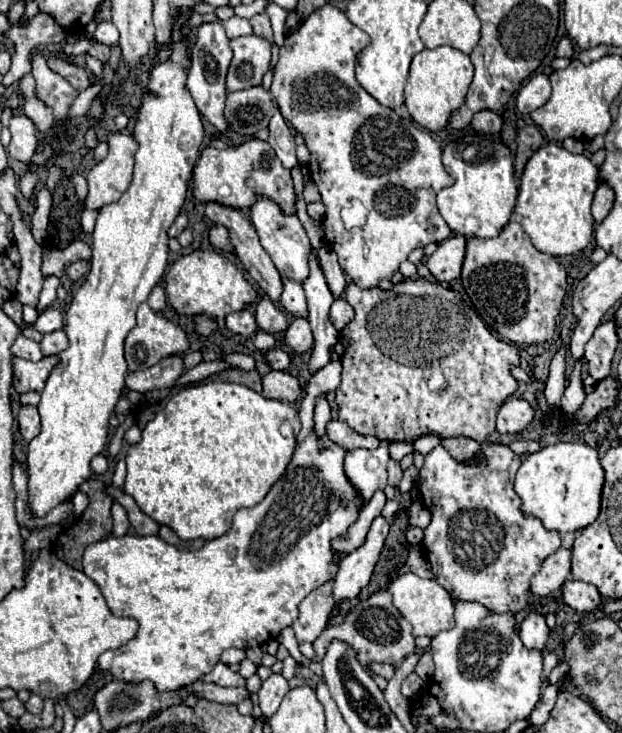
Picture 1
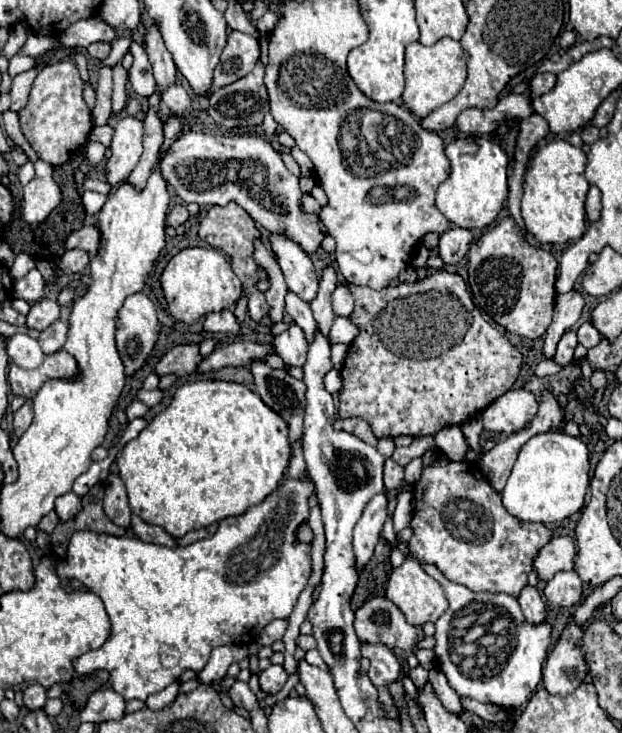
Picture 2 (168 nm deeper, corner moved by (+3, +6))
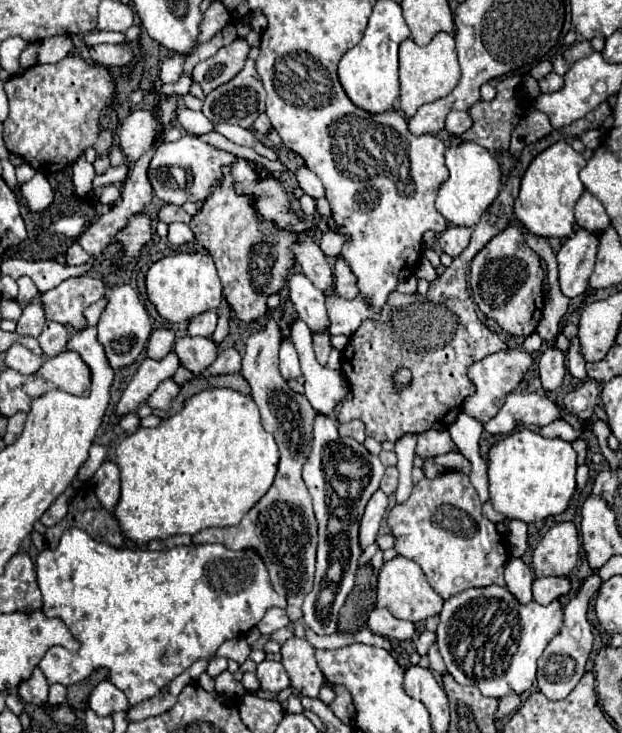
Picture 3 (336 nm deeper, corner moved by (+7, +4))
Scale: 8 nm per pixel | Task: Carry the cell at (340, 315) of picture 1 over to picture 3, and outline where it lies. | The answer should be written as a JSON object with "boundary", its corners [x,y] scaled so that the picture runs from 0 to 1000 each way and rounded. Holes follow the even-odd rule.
{"boundary":[[[543,352],[540,360],[537,360],[537,377],[540,377],[540,385],[537,385],[537,398],[556,409],[566,409],[576,404],[576,393],[572,393],[572,379],[569,374],[563,371],[559,360]]]}

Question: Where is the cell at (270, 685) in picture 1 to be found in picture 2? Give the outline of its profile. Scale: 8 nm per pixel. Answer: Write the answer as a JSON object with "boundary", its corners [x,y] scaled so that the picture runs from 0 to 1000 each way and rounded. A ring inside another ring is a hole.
{"boundary":[[[434,906],[428,914],[418,917],[418,939],[428,944],[428,947],[444,947],[453,941],[453,936],[460,933],[463,928],[463,920],[457,914],[457,909],[444,909],[444,906]]]}

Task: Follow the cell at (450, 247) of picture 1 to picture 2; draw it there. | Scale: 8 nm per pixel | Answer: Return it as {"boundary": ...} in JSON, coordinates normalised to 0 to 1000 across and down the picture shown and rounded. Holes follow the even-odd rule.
{"boundary":[[[723,308],[714,319],[707,319],[707,349],[717,360],[733,360],[746,352],[746,347],[756,338],[756,330],[762,327],[762,319],[740,308]]]}

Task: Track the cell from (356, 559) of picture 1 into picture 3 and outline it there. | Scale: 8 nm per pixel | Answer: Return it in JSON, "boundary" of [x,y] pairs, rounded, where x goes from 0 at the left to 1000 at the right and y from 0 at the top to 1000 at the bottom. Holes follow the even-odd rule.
{"boundary":[[[605,668],[601,677],[595,679],[588,696],[585,696],[585,704],[582,704],[582,712],[579,712],[579,742],[582,742],[582,750],[592,745],[592,742],[601,742],[605,731],[608,731],[608,723],[611,723],[611,712],[621,701],[621,693],[624,693],[624,677],[614,671],[614,668]]]}

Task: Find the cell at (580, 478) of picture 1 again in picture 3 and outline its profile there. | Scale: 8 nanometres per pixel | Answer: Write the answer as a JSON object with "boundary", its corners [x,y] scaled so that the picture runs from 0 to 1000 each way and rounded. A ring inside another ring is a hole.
{"boundary":[[[836,587],[801,600],[797,608],[788,611],[785,622],[788,622],[785,633],[788,682],[797,698],[810,701],[814,707],[830,707],[852,715],[878,709],[884,704],[897,704],[913,693],[916,679],[926,671],[926,617],[916,603],[900,598],[875,598],[855,587]]]}

